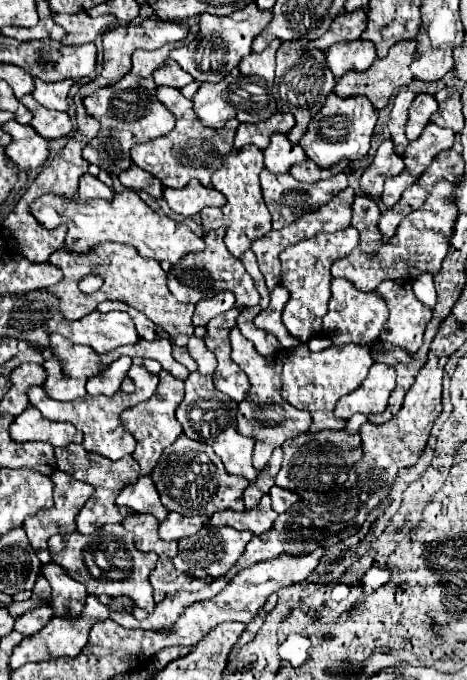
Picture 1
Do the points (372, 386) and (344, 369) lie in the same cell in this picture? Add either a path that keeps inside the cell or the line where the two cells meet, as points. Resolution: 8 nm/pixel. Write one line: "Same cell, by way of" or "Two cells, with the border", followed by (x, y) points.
Two cells, with the border (346, 421), (334, 416), (335, 405), (342, 396), (350, 394), (350, 392), (353, 392), (362, 385), (373, 363)

